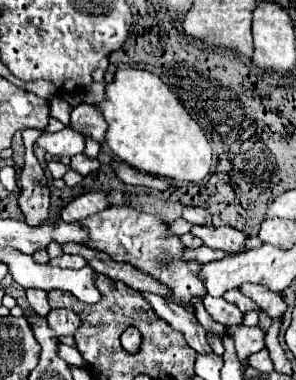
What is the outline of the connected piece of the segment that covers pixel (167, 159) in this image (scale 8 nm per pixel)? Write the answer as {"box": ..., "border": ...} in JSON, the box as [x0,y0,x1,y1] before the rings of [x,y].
{"box":[100,67,212,181],"border":[[[132,67],[118,69],[116,79],[106,85],[106,95],[108,99],[100,103],[102,115],[108,123],[106,143],[120,161],[128,163],[138,171],[146,171],[150,175],[174,179],[174,181],[202,181],[210,173],[212,149],[208,137],[158,75],[142,69],[132,69]]]}

